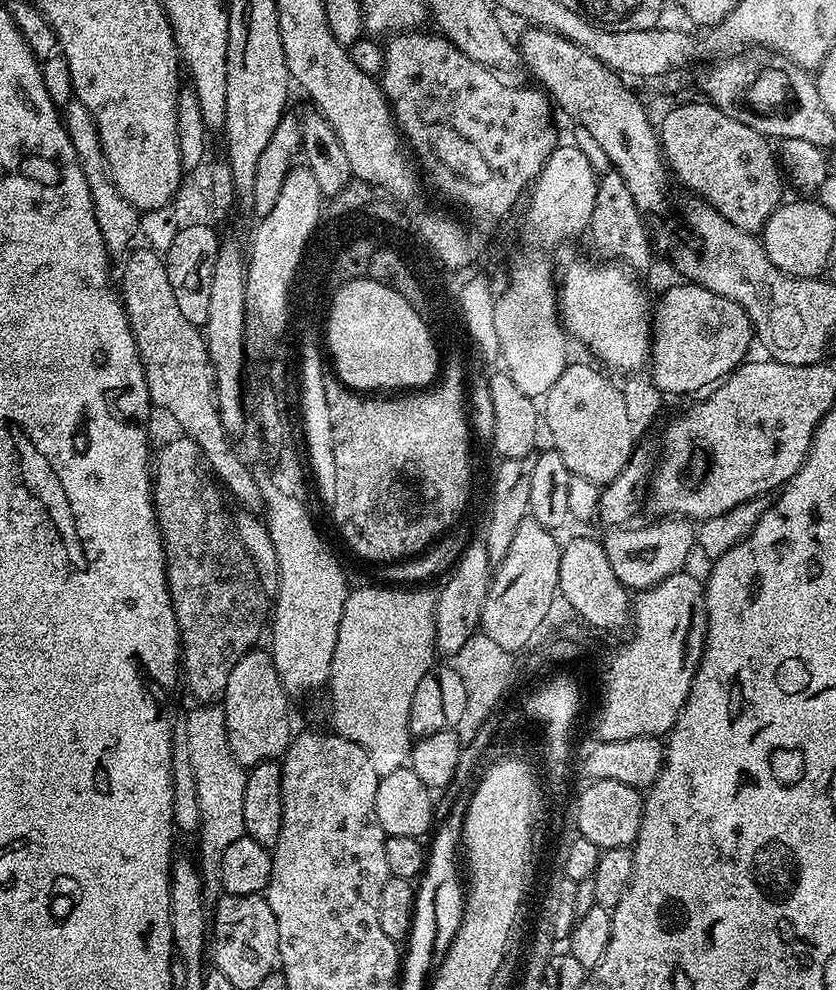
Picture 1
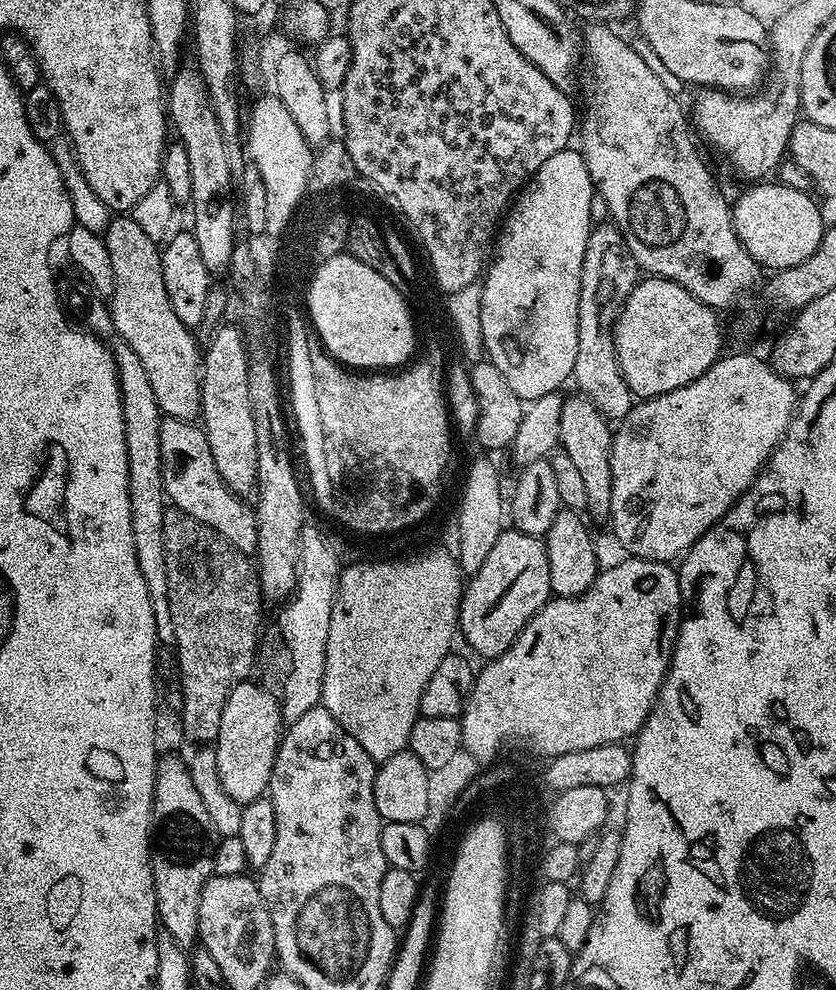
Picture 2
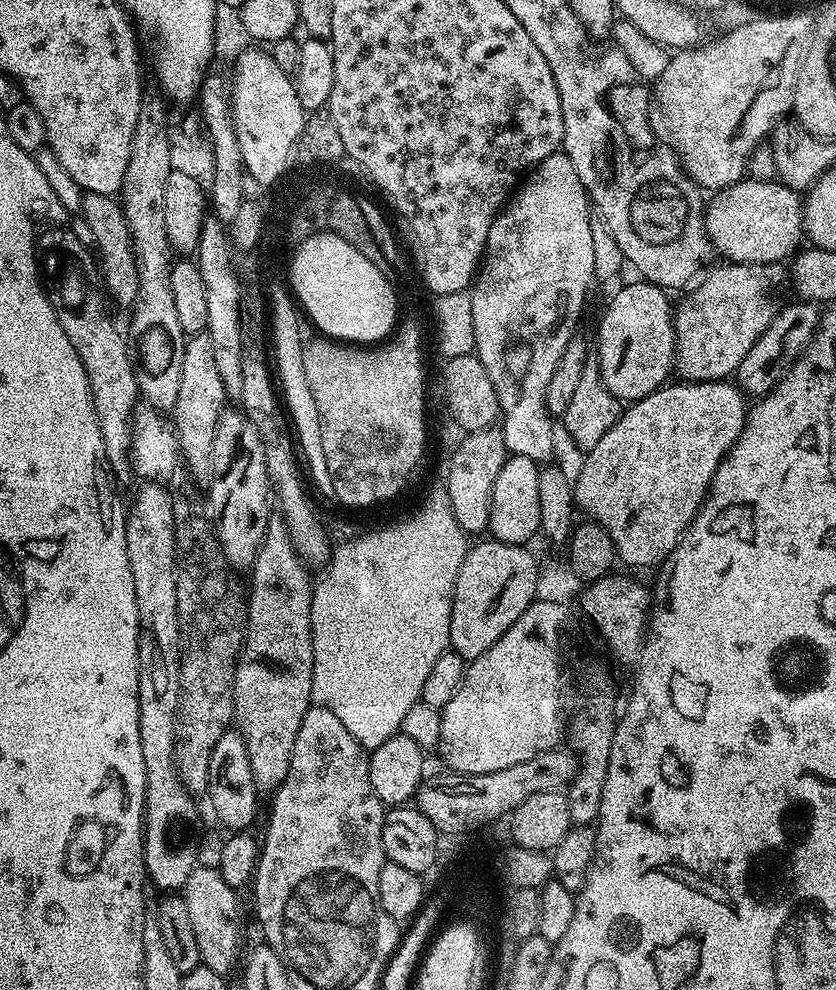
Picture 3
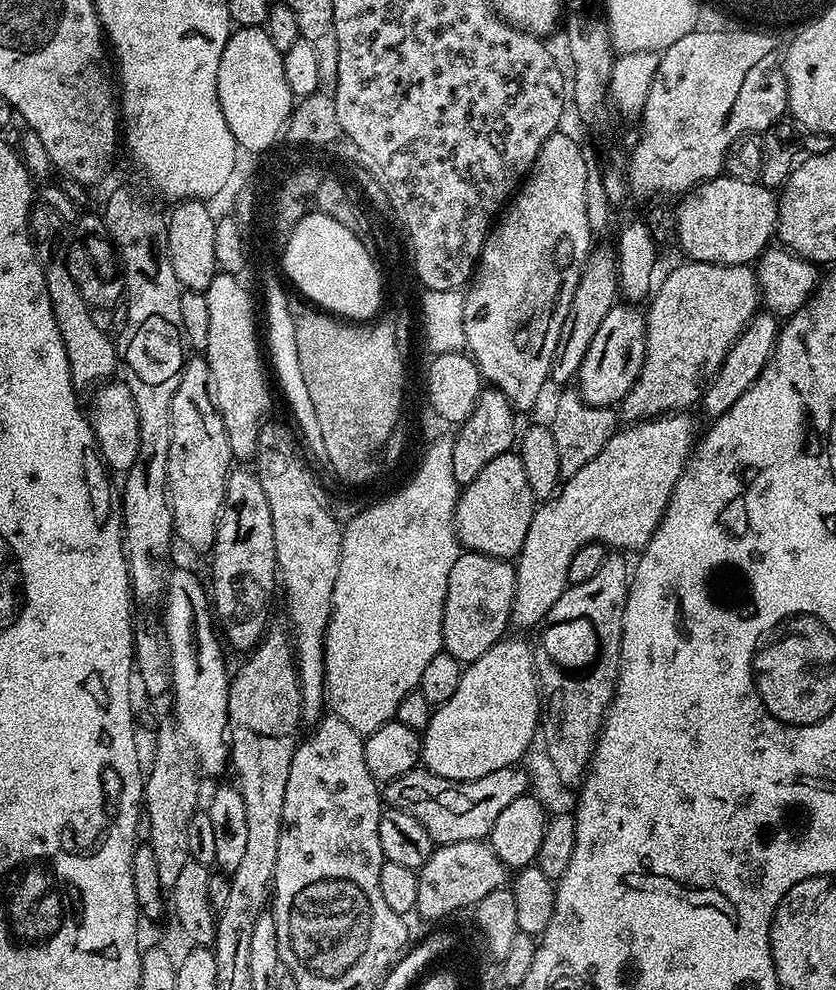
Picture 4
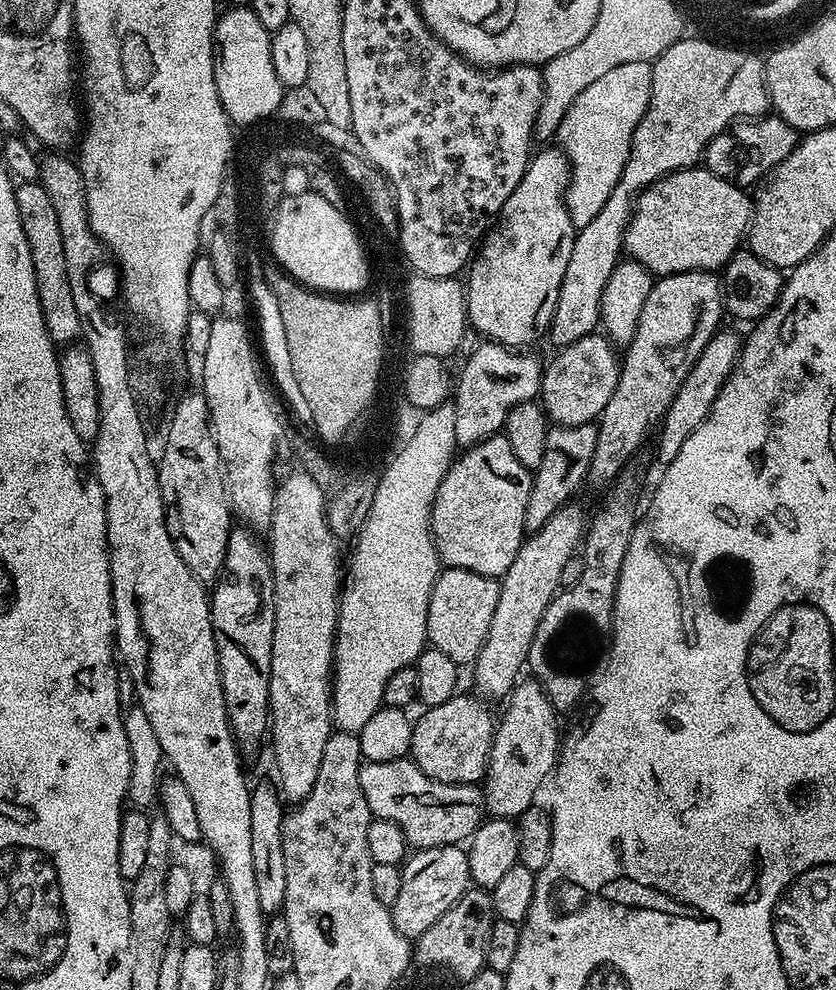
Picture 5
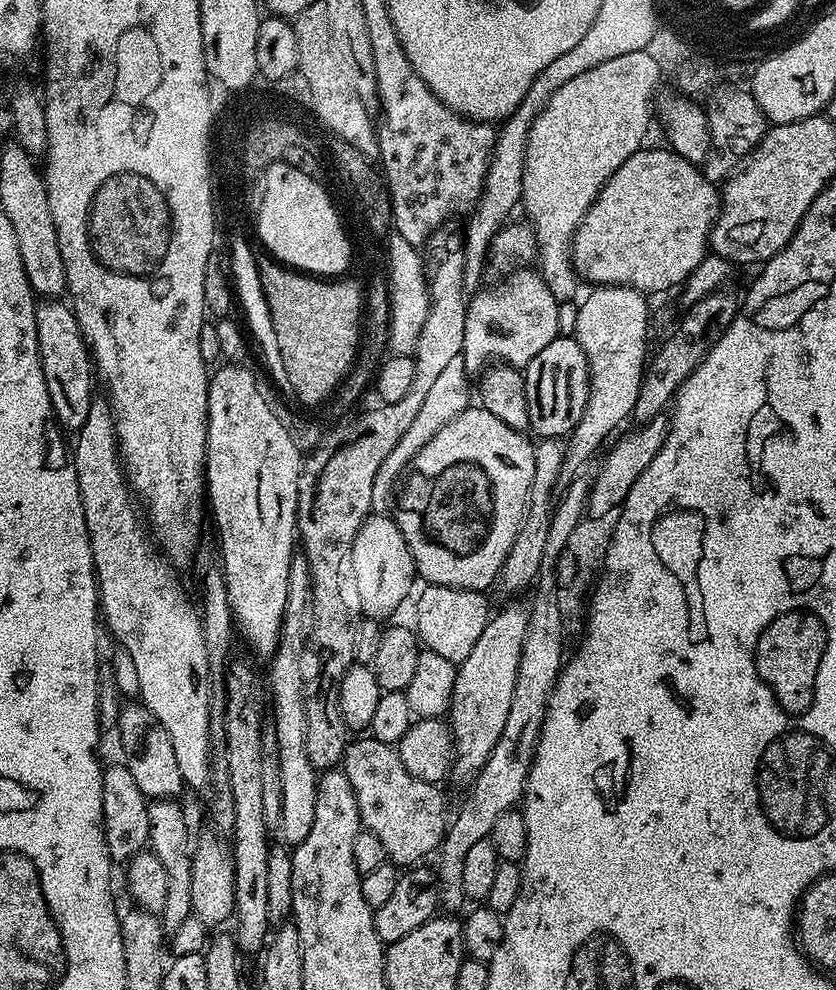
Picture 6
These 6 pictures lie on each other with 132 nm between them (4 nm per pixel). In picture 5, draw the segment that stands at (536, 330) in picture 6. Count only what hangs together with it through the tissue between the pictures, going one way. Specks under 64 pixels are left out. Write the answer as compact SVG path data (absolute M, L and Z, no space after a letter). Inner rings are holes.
M480 343L469 354L460 372L460 380L458 376L454 384L454 434L457 445L464 450L497 435L503 429L510 410L535 401L540 395L542 360L540 364L538 357L528 356L532 354L513 350L504 344Z

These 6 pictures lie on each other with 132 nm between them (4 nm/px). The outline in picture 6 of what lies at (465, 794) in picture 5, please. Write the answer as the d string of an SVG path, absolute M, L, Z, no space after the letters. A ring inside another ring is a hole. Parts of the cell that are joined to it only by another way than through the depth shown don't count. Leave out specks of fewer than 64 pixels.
M371 738L349 739L342 771L354 790L363 831L374 834L374 838L382 842L393 865L419 865L423 856L431 852L433 855L439 849L450 823L450 808L448 812L444 796L437 785L422 782L422 778L414 778L414 774L402 766L402 758L393 745Z

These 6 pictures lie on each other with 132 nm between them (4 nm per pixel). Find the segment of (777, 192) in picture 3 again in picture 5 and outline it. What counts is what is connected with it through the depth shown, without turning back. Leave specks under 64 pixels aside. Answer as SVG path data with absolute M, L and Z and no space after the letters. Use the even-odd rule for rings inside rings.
M706 166L683 168L645 188L634 201L632 220L624 232L623 251L637 260L653 277L669 276L679 272L710 272L723 269L741 247L749 224L754 219L754 200L741 185L731 179L710 174Z

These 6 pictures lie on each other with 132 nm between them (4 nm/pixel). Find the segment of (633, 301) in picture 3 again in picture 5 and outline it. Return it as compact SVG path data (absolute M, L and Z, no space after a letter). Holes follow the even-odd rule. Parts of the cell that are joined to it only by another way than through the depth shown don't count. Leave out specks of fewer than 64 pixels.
M603 334L578 338L566 348L559 349L552 361L547 361L540 378L539 403L548 413L549 421L556 426L591 424L610 402L620 377L621 361L611 340Z

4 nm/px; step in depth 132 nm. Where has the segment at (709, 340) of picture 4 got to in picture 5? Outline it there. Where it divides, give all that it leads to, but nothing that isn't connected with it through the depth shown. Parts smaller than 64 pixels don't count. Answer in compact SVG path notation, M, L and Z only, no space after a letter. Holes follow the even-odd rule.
M715 271L679 272L669 276L661 276L653 283L650 298L646 298L646 306L642 306L642 314L638 318L638 326L634 330L634 338L626 345L622 356L620 377L616 383L614 394L610 394L610 402L600 411L596 429L598 430L598 446L594 446L594 458L590 462L588 480L591 483L611 485L619 477L620 472L628 464L639 448L645 447L648 435L663 421L670 410L678 390L684 379L690 374L694 362L702 354L702 350L710 342L710 338L721 327L720 316L725 315L724 289L722 280Z

